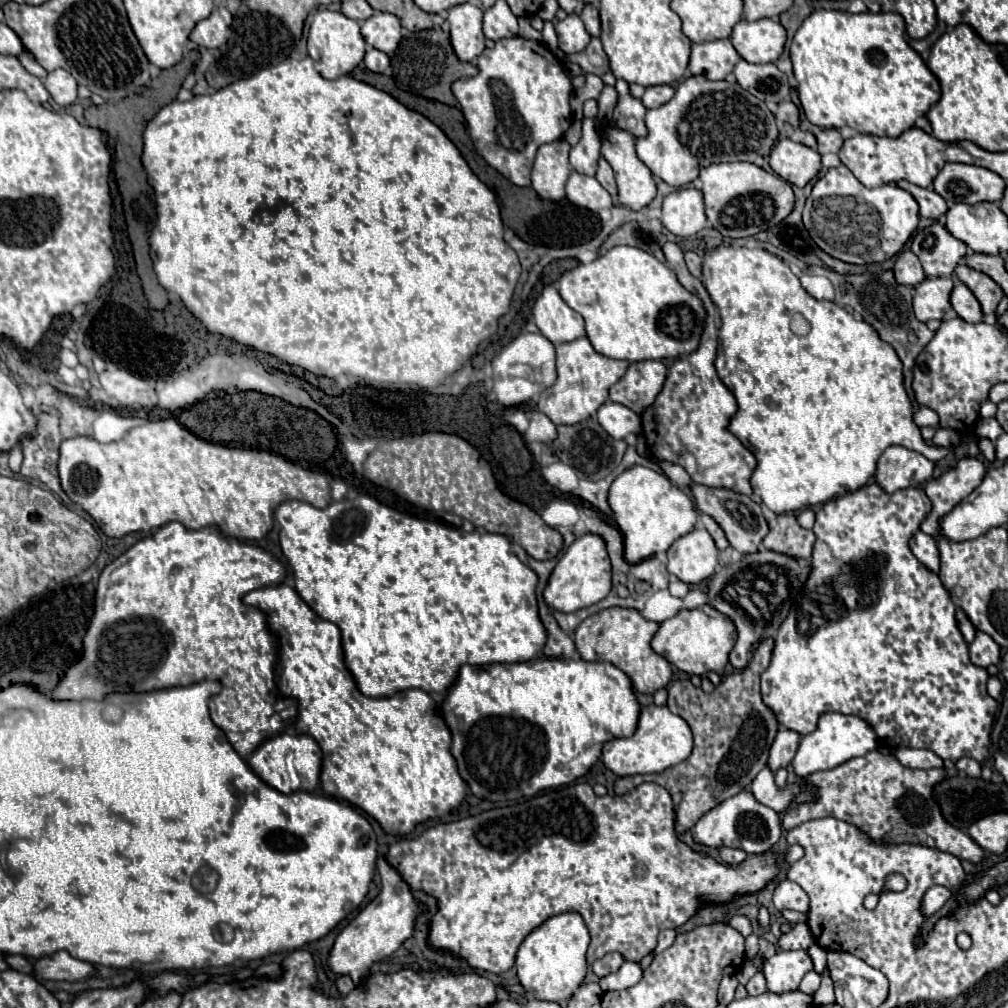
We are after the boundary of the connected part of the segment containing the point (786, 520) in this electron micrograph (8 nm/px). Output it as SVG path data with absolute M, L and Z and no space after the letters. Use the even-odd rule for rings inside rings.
M782 513L770 519L770 533L764 537L764 547L776 553L786 553L788 557L798 557L808 561L814 547L814 533L798 525L794 515Z

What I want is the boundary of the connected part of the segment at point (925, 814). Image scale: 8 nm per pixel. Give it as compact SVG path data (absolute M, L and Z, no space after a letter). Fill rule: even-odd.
M870 751L834 769L818 771L808 779L802 779L818 787L818 801L788 809L782 817L782 827L790 831L810 819L836 817L866 831L874 843L920 843L948 851L958 859L978 863L984 857L982 847L960 829L948 825L940 813L940 807L932 799L932 787L942 779L942 769L910 769L904 767L894 755Z

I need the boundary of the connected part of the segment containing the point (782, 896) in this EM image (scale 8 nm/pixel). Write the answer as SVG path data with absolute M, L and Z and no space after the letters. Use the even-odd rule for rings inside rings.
M786 879L782 883L778 883L776 891L774 891L774 905L776 909L782 913L784 909L792 909L792 911L808 911L809 897L804 893L804 889Z

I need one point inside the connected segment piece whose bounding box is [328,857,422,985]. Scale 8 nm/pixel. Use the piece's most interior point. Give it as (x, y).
(388, 920)

